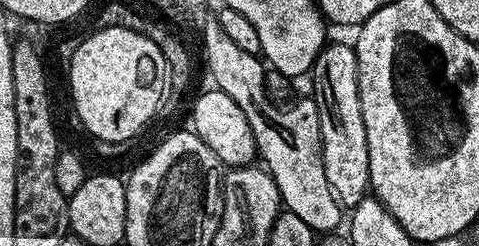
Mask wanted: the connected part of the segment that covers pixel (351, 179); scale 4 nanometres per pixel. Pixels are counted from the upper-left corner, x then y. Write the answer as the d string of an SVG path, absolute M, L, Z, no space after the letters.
M343 42L326 45L314 61L312 78L311 94L317 104L321 129L323 172L327 172L327 184L331 184L337 203L343 208L352 208L370 193L367 132L363 128L363 112L359 104L356 49Z

